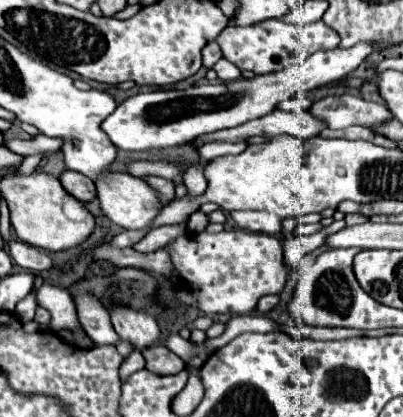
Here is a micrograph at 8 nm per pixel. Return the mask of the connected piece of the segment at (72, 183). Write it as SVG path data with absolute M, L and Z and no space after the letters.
M64 170L58 180L62 182L62 188L80 202L90 202L96 198L94 182L90 178L84 178L84 174L80 174L80 172Z

